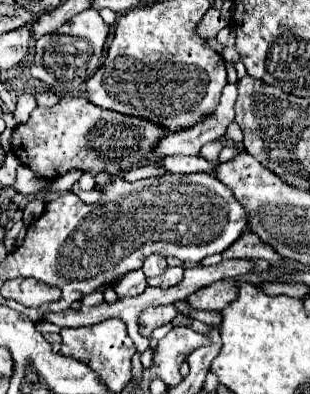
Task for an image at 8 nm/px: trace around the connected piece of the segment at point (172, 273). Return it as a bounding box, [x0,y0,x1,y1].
[149,267,183,289]

